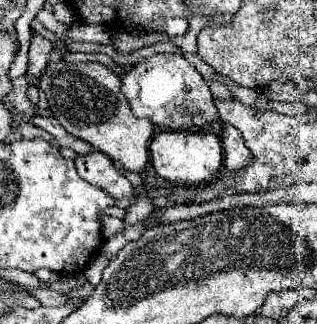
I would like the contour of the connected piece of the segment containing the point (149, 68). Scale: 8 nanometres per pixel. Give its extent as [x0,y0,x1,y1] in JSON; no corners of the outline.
[121,54,219,132]

